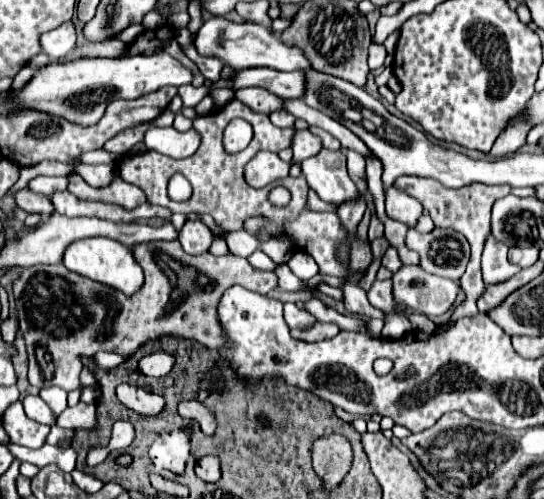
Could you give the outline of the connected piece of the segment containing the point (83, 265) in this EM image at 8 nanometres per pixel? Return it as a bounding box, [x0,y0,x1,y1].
[63,237,143,295]

